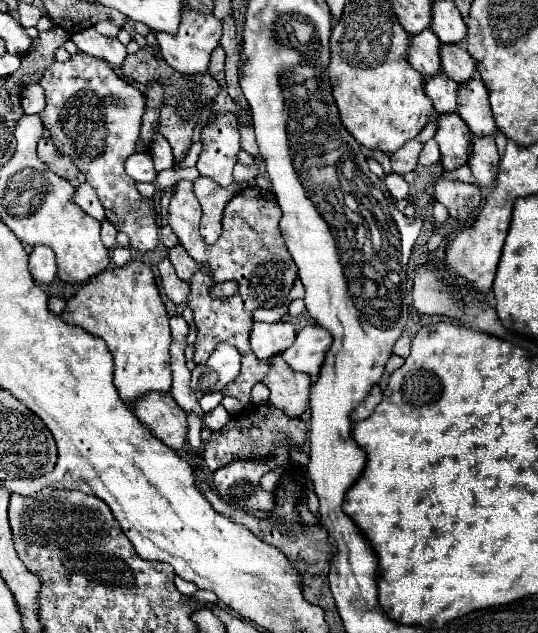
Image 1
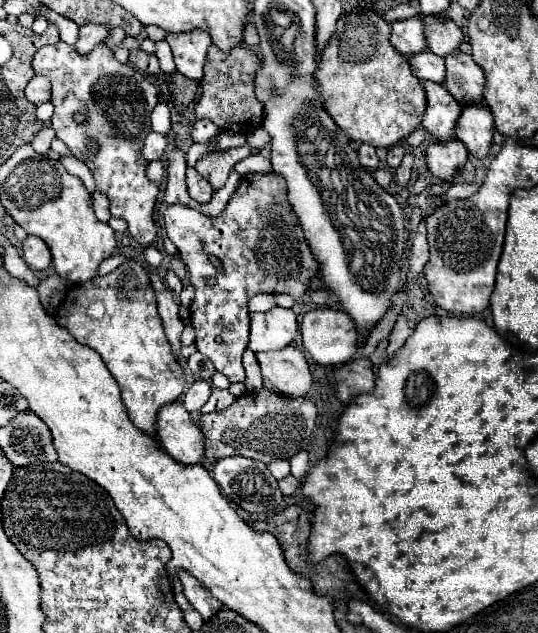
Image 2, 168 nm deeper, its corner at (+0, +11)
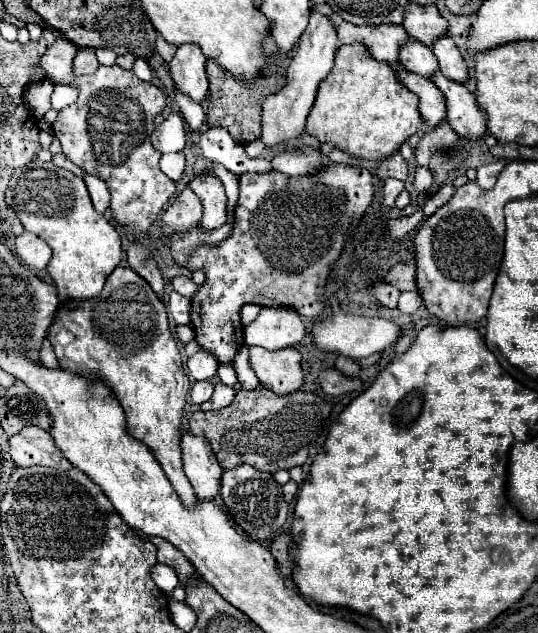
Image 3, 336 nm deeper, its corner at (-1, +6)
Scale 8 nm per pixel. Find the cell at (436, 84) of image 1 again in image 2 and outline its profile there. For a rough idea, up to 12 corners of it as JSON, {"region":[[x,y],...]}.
{"region":[[431,51],[411,55],[417,79],[443,83],[445,61]]}

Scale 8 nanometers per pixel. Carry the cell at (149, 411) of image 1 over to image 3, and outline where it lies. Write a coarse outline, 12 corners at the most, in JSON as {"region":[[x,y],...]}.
{"region":[[184,430],[184,472],[200,500],[220,490],[210,442]]}

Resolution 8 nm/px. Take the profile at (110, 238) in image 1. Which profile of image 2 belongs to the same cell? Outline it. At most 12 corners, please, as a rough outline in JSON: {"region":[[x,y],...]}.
{"region":[[99,191],[93,193],[93,209],[99,221],[111,217],[109,199]]}

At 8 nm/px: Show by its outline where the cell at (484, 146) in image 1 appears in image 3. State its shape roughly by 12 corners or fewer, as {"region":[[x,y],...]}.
{"region":[[432,82],[446,96],[446,120],[466,142],[486,136],[486,112],[464,84]]}

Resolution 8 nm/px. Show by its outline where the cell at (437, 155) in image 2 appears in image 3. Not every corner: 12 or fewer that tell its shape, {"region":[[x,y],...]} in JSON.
{"region":[[444,120],[420,140],[416,162],[430,168],[436,152],[450,150],[460,142]]}

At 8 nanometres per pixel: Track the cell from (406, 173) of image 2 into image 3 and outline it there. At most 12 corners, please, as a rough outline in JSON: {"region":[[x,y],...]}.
{"region":[[388,178],[384,182],[382,204],[392,208],[406,182]]}

